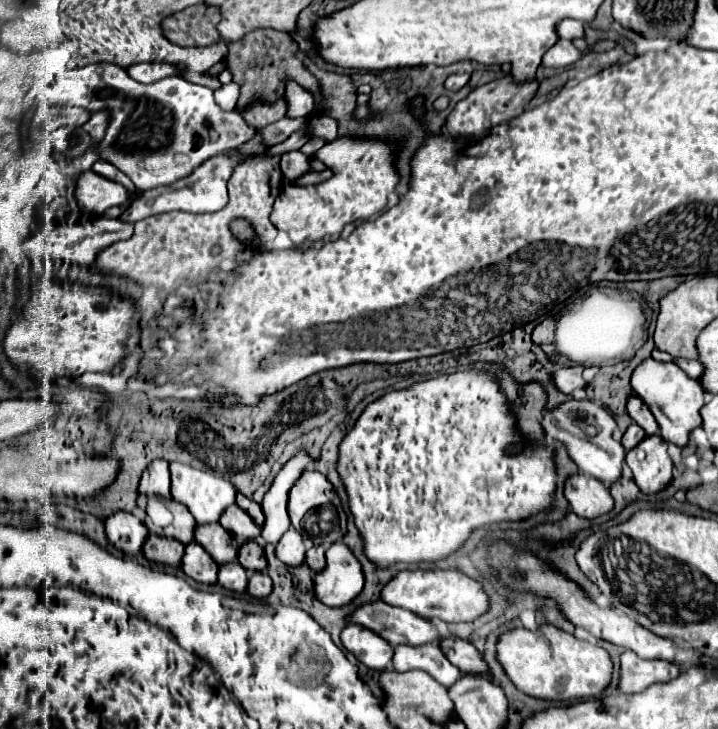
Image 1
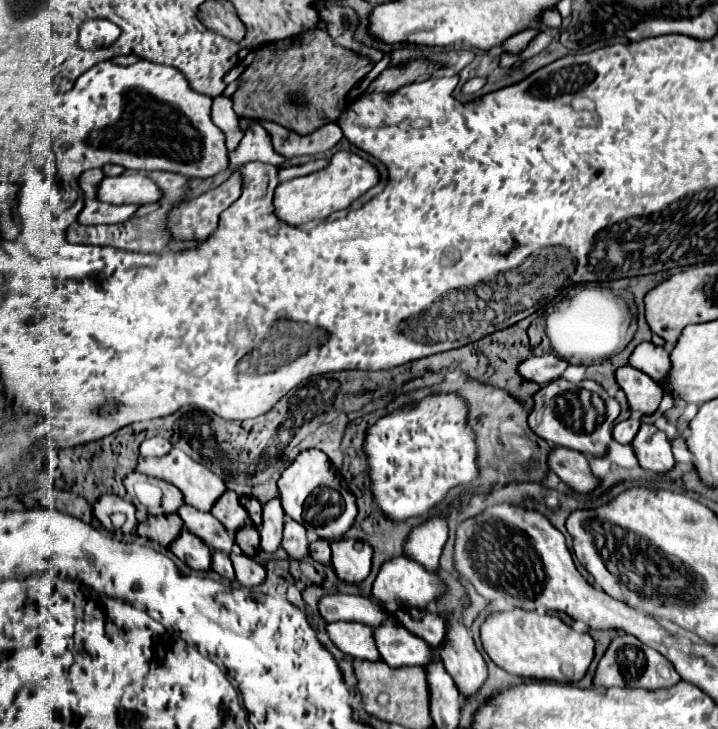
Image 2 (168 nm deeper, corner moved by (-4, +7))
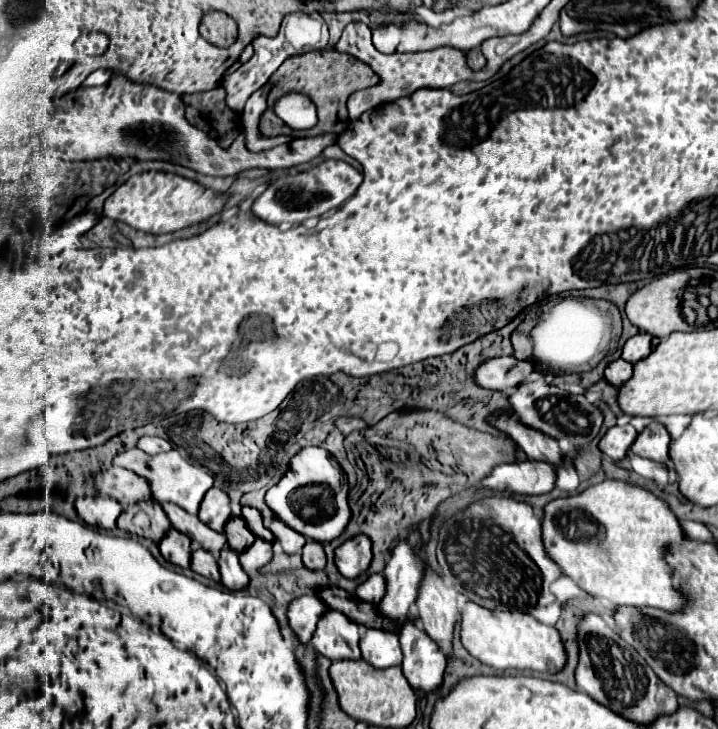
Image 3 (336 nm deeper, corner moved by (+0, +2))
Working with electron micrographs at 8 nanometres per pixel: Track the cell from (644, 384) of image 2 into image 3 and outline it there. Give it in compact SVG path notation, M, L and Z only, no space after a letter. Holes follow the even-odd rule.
M618 359L618 361L614 361L614 363L610 363L610 365L606 367L604 377L606 377L606 381L608 381L610 385L614 385L616 389L620 389L620 387L632 377L632 371L634 371L634 367L628 365L628 361Z

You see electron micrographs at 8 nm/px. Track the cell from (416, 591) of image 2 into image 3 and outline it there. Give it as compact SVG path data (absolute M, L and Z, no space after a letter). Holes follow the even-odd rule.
M382 573L370 575L356 589L356 597L360 597L362 601L370 601L370 603L380 603L382 597L384 597L384 593L386 593L386 577Z

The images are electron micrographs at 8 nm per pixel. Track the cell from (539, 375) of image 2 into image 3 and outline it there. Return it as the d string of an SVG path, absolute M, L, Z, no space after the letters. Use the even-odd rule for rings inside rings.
M498 357L480 365L476 381L480 381L480 385L486 389L516 391L518 385L522 385L532 373L534 365L530 361L518 361L516 357Z

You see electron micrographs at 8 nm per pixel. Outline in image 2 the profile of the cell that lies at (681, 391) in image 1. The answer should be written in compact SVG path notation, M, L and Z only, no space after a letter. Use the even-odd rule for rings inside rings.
M642 342L630 354L630 364L646 372L654 382L662 382L670 370L668 352L662 346L654 346L652 342Z

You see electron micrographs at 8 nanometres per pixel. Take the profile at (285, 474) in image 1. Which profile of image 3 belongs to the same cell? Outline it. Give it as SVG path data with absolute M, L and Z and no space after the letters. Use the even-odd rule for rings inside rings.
M256 539L254 545L250 545L244 553L240 553L240 563L244 565L244 571L248 575L254 575L258 569L262 569L266 563L270 563L274 557L274 543Z

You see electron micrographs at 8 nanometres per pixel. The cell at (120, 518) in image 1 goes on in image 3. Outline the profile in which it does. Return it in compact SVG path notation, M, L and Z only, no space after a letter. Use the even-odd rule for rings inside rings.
M84 497L76 501L76 511L80 519L92 527L102 527L106 531L116 529L116 519L122 513L122 507L118 501L110 497Z

